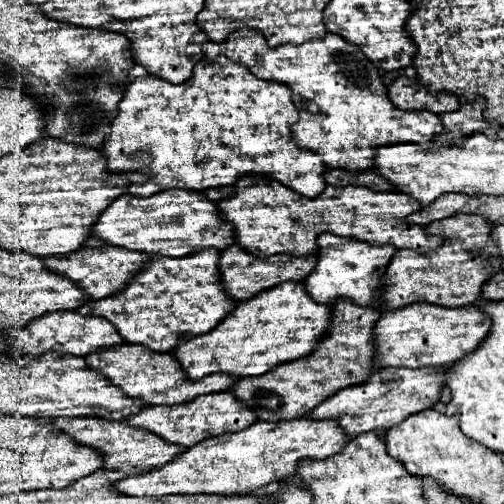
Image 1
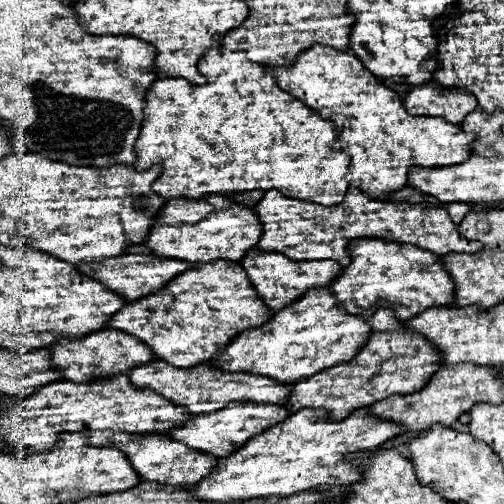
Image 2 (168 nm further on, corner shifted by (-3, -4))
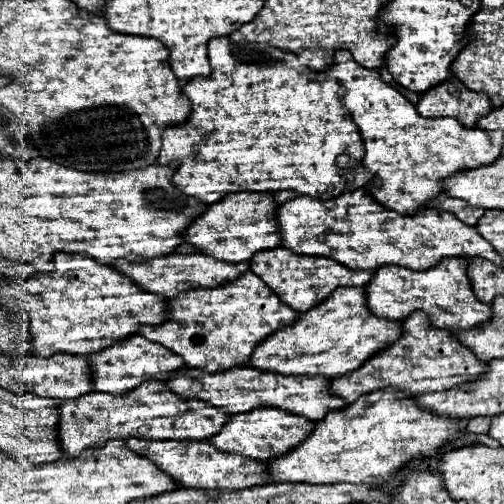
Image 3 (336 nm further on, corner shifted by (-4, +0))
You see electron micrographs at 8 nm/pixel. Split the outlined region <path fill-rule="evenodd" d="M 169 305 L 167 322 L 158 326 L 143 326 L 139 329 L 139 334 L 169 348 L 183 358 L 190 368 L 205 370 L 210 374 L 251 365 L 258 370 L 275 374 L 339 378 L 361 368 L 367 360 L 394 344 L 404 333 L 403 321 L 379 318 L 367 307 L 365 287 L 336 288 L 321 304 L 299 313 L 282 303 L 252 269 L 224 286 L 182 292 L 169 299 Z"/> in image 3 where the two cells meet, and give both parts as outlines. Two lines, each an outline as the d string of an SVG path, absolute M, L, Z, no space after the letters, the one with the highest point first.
M252 269L224 286L182 292L169 299L169 305L167 322L158 326L143 326L139 334L169 348L183 358L190 368L205 370L210 374L249 366L258 344L300 317L300 313L282 303Z
M340 287L318 306L300 313L296 322L258 344L250 365L275 374L339 378L361 368L372 356L398 341L403 333L403 321L379 318L367 307L365 287Z

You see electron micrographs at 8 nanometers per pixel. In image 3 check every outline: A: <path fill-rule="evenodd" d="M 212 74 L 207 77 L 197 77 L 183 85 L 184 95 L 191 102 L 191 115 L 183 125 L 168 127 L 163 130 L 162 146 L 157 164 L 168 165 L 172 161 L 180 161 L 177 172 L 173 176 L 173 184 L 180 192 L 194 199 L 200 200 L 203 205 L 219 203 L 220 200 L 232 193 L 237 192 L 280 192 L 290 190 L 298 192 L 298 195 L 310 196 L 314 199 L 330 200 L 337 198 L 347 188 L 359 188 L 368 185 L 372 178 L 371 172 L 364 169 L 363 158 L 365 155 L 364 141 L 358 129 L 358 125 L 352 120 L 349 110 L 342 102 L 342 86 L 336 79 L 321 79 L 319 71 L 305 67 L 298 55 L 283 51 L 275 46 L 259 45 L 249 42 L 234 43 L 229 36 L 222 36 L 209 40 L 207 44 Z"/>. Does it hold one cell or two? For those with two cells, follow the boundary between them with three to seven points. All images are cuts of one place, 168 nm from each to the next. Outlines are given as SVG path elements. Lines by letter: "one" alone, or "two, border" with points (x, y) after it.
A: one

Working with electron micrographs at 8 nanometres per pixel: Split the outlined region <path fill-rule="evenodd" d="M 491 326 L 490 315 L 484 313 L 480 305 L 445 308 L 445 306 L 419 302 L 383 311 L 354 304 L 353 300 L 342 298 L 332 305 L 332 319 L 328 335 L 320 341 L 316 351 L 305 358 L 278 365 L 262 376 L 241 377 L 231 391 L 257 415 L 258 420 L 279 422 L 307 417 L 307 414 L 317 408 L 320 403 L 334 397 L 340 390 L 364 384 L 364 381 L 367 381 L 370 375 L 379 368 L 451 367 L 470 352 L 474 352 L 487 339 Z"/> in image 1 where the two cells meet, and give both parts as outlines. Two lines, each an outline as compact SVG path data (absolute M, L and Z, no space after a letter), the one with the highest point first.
M348 298L332 305L332 319L328 335L320 341L318 349L299 360L278 365L262 376L241 377L231 388L236 398L266 422L279 422L307 417L324 400L334 397L344 388L364 384L379 367L375 365L373 330L381 310L354 304Z
M426 302L408 304L391 310L381 310L374 327L375 365L386 367L451 367L464 356L474 352L489 336L490 315L480 305L445 308Z

